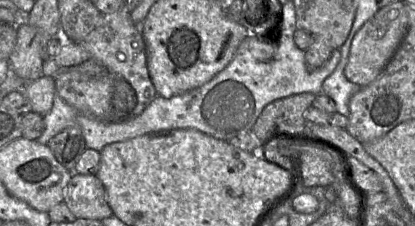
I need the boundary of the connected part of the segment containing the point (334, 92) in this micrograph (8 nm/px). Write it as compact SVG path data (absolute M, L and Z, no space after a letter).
M341 52L340 64L322 85L322 94L332 98L336 104L337 112L346 117L350 114L349 102L351 97L361 89L361 86L350 82L344 74L348 56L349 52Z

